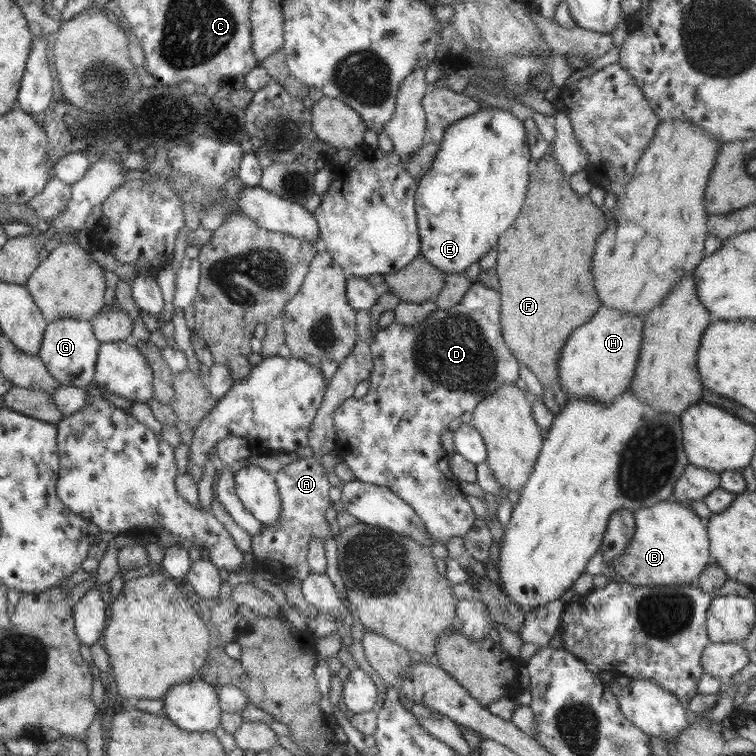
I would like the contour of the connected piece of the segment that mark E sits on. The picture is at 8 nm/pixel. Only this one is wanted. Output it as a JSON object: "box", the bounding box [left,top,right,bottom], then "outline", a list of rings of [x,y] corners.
{"box":[415,107,532,274],"outline":[[[498,107],[480,108],[480,110],[472,113],[470,116],[457,120],[450,124],[450,126],[447,126],[441,143],[439,144],[438,152],[435,154],[432,168],[428,170],[427,174],[424,174],[424,178],[420,179],[416,187],[415,211],[421,242],[421,254],[428,259],[428,262],[430,262],[432,266],[435,266],[438,270],[446,274],[460,273],[465,271],[471,264],[474,264],[474,262],[478,262],[489,250],[496,248],[496,244],[499,244],[499,239],[505,230],[516,226],[516,218],[518,218],[526,198],[532,164],[530,147],[527,143],[526,129],[523,121],[519,120],[507,110]]]}

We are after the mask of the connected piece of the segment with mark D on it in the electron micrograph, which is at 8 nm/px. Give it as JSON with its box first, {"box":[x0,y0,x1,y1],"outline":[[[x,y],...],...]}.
{"box":[333,280,519,545],"outline":[[[476,280],[472,283],[467,293],[464,293],[461,302],[453,308],[437,309],[424,322],[415,324],[414,326],[403,326],[398,322],[393,322],[385,329],[381,328],[381,326],[378,329],[376,335],[370,340],[373,369],[369,378],[370,386],[366,396],[362,398],[352,396],[342,402],[334,411],[333,423],[338,442],[335,450],[340,458],[350,467],[355,478],[365,483],[389,488],[402,501],[412,506],[416,515],[422,520],[426,532],[430,534],[431,539],[434,542],[446,545],[453,537],[464,538],[468,534],[468,530],[472,528],[474,521],[476,521],[476,516],[474,515],[471,503],[468,502],[468,496],[460,490],[458,477],[451,471],[449,456],[442,448],[440,441],[441,432],[444,428],[448,428],[448,425],[454,418],[462,416],[466,411],[472,412],[483,398],[494,394],[496,390],[502,388],[504,385],[514,385],[519,379],[518,360],[512,356],[512,352],[504,344],[502,330],[500,330],[500,290],[488,289],[488,286],[484,286],[479,280]]]}

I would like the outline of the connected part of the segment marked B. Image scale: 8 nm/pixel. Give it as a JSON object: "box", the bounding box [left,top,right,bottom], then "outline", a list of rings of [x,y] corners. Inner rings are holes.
{"box":[606,500,712,586],"outline":[[[675,500],[661,501],[649,508],[642,508],[634,514],[636,534],[628,546],[614,562],[614,571],[606,572],[609,581],[623,581],[630,585],[660,586],[660,585],[694,585],[706,566],[712,561],[709,553],[709,537],[707,527],[690,504],[678,503]]]}

